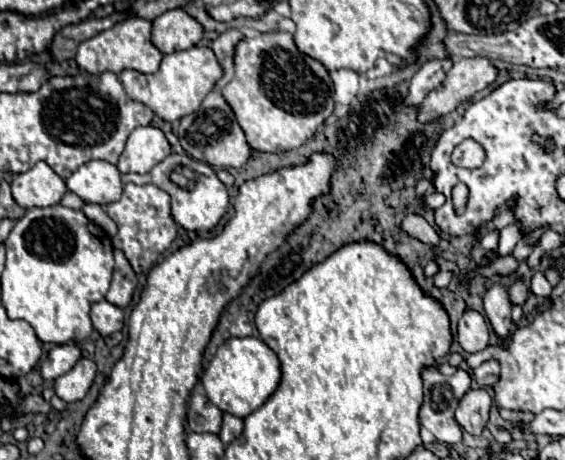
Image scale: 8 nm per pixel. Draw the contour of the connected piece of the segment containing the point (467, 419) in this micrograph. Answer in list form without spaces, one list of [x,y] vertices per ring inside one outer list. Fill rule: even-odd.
[[[469,390],[463,400],[459,402],[459,408],[455,410],[455,420],[463,430],[469,434],[481,434],[485,424],[489,422],[489,410],[493,406],[491,396],[485,390]]]

